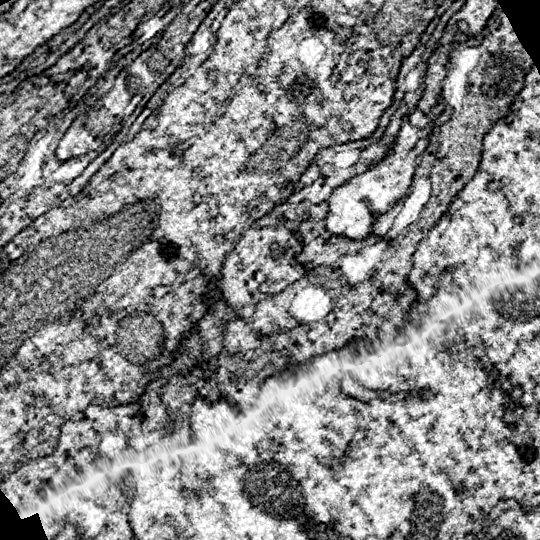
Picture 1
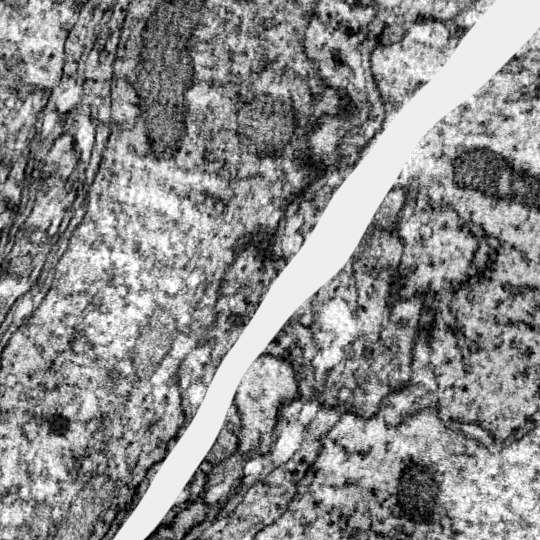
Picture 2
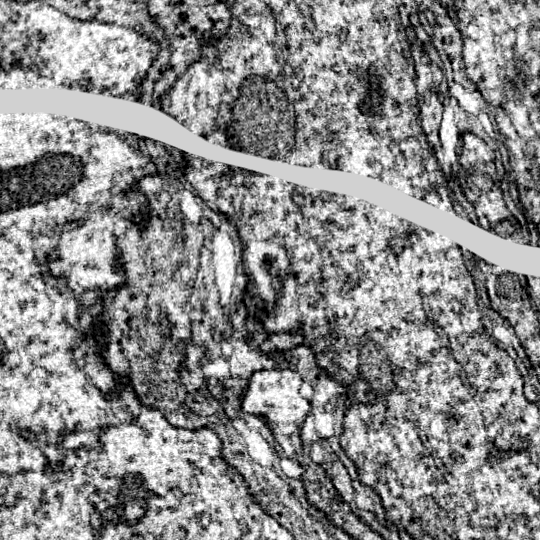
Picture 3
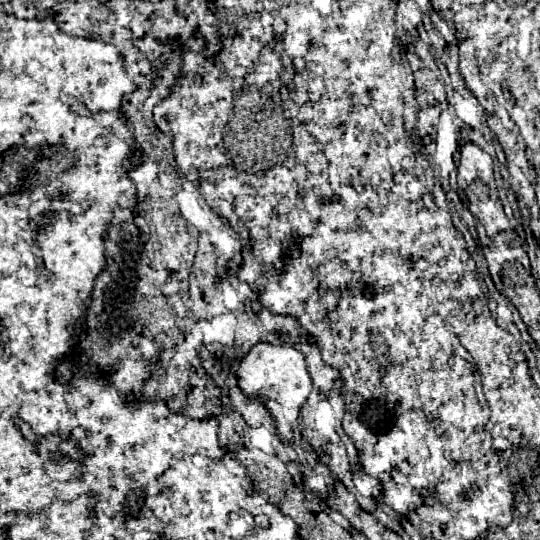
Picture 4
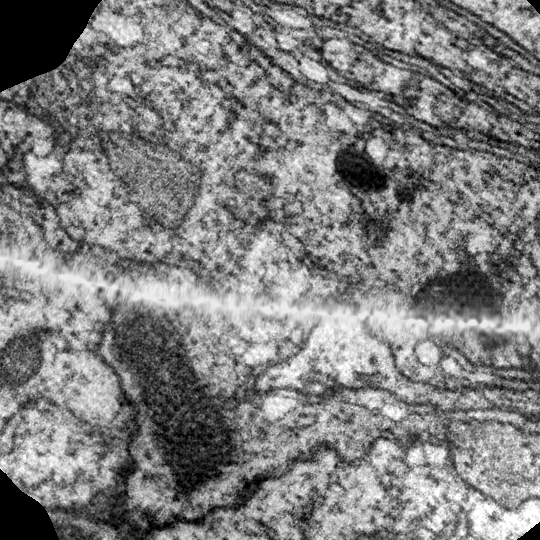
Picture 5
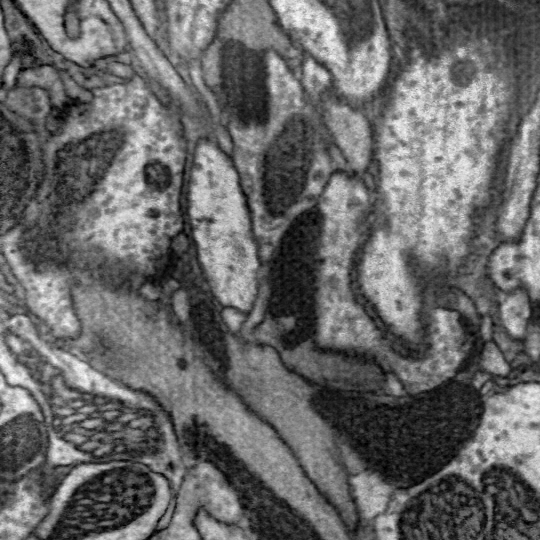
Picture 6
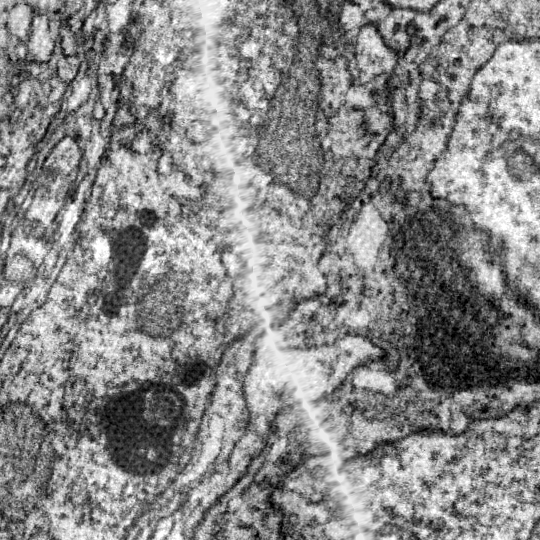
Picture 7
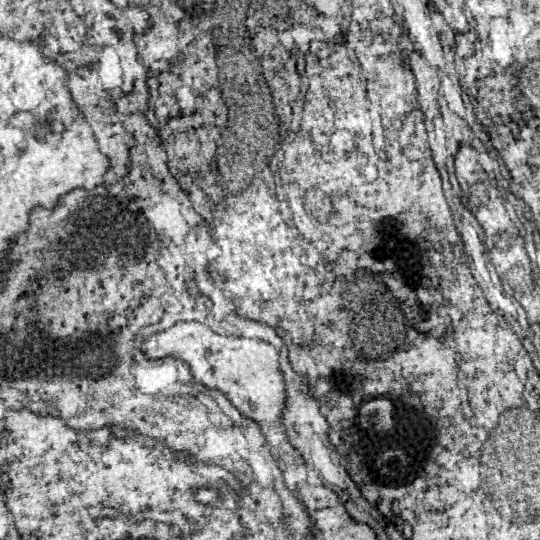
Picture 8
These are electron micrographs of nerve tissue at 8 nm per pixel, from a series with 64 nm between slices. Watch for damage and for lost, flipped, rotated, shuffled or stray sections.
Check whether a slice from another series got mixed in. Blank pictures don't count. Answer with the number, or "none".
6

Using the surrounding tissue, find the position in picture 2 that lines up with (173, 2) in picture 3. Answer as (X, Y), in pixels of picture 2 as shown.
(362, 21)

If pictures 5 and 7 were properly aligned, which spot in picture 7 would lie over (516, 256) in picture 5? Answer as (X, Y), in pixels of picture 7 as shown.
(70, 424)

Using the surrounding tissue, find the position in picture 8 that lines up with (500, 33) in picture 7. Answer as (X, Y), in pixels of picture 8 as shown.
(42, 24)

